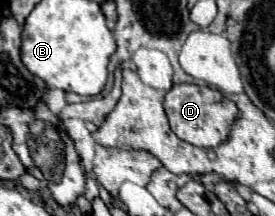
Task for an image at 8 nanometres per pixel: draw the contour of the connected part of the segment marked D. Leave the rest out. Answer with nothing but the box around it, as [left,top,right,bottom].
[164,83,238,147]

